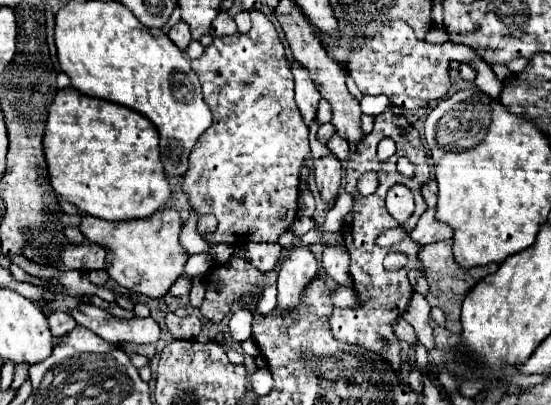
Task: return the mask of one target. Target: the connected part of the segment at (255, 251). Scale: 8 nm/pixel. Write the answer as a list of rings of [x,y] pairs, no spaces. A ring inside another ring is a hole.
[[[248,242],[244,246],[244,252],[240,252],[240,250],[236,250],[236,252],[244,254],[244,258],[248,258],[256,268],[268,272],[280,262],[282,250],[284,248],[280,244],[264,244],[264,242],[262,244],[254,244],[254,242]]]

